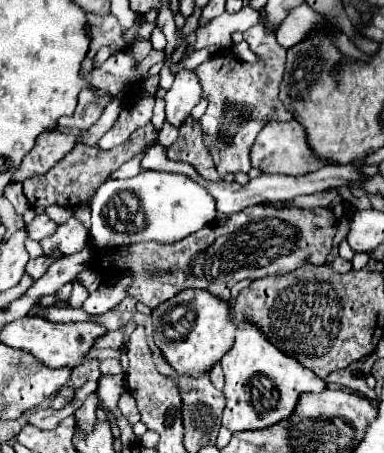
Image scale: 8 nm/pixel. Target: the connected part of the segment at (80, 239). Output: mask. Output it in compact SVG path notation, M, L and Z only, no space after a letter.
M73 216L65 224L61 224L53 236L44 238L39 243L43 246L45 254L51 254L53 248L59 248L63 256L69 256L79 252L81 246L87 244L87 240L89 240L89 230L81 226L81 220Z

